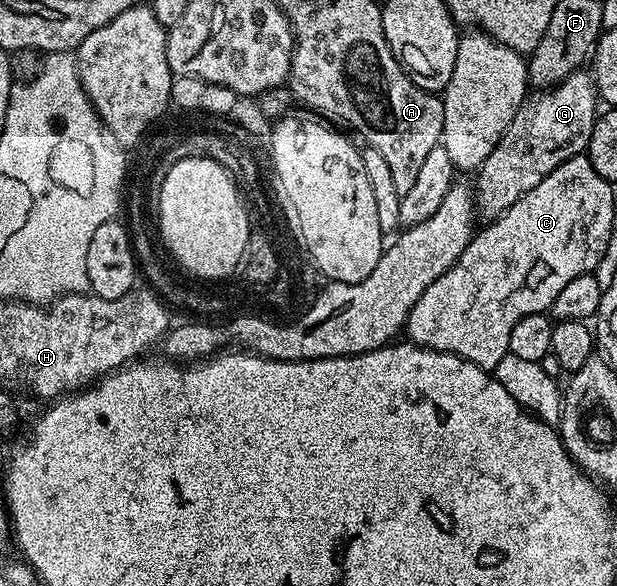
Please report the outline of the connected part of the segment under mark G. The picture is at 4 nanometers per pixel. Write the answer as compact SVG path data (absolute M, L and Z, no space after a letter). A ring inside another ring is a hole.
M588 71L571 73L553 88L537 90L519 106L507 134L482 162L475 179L475 212L482 221L498 220L527 190L535 190L551 170L589 147L591 130L599 115L599 97Z

